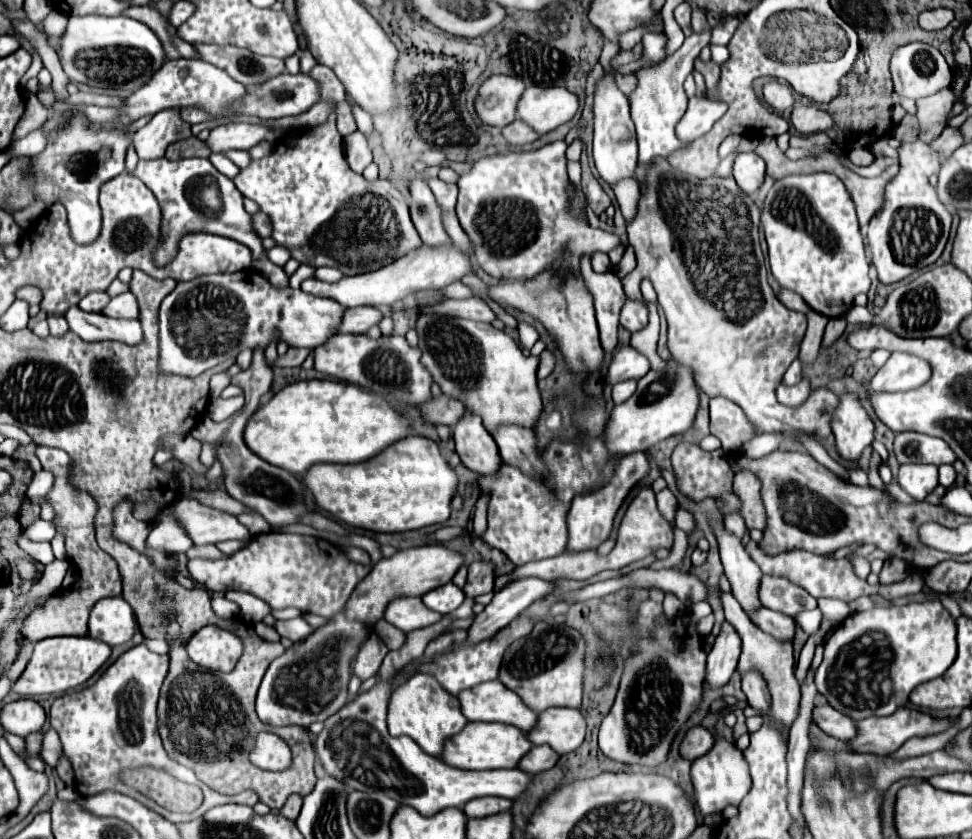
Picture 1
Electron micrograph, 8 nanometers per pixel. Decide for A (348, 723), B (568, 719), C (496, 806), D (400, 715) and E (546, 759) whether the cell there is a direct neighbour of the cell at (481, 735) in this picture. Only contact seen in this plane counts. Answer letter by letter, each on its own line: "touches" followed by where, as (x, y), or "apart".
A: touches (474, 769)
B: touches (528, 739)
C: apart
D: touches (452, 736)
E: touches (524, 756)

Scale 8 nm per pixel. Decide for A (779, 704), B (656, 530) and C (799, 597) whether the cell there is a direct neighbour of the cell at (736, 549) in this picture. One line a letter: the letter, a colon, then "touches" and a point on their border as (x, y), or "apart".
A: touches (740, 605)
B: apart
C: touches (758, 591)

